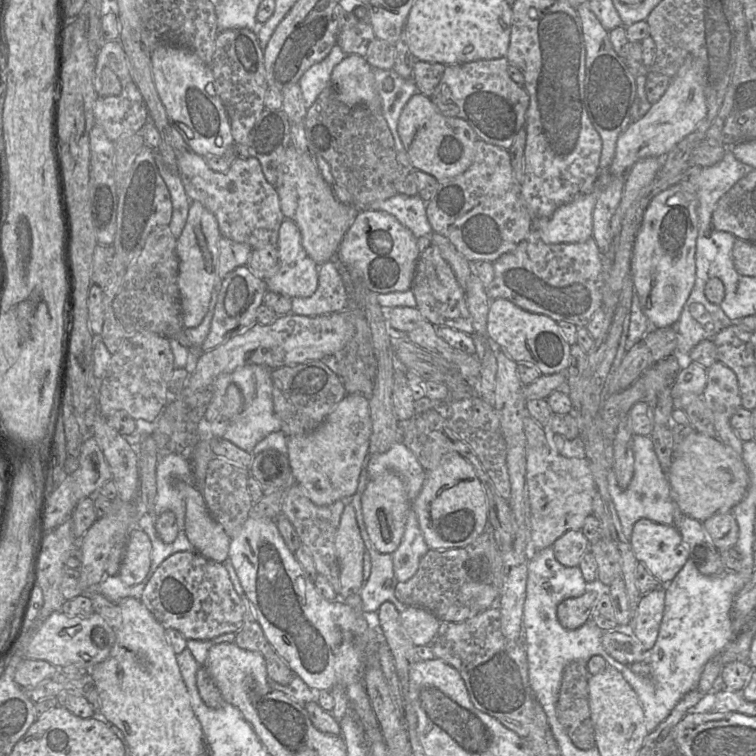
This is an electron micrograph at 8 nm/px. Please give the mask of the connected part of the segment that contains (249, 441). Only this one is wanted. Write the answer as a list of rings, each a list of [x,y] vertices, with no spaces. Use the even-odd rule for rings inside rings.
[[[245,365],[232,372],[219,374],[209,387],[212,390],[212,399],[203,417],[203,420],[207,422],[213,422],[217,418],[230,384],[235,384],[241,390],[244,398],[243,411],[226,429],[222,439],[233,443],[248,453],[252,453],[255,446],[267,435],[281,431],[281,422],[274,413],[272,370],[272,368],[264,365]]]

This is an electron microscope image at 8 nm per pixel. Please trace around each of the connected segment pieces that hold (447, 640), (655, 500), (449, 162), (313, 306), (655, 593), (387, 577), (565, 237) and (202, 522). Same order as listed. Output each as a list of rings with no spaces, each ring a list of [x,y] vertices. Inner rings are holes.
[[[499,602],[488,609],[480,611],[475,617],[467,619],[463,622],[440,621],[438,631],[434,636],[434,638],[432,639],[432,641],[429,643],[429,647],[436,658],[443,660],[444,662],[446,662],[447,664],[449,664],[459,672],[460,676],[462,677],[466,685],[471,702],[478,710],[496,718],[503,726],[512,730],[521,738],[524,739],[527,736],[532,726],[535,726],[535,711],[534,711],[535,696],[529,685],[529,680],[528,680],[528,664],[527,664],[527,656],[526,656],[526,645],[524,643],[524,629],[523,629],[523,642],[509,642],[504,637],[500,628]]]
[[[633,435],[634,474],[629,486],[622,489],[617,482],[614,469],[608,469],[607,482],[609,494],[618,514],[622,531],[630,540],[635,523],[640,519],[648,519],[658,524],[673,525],[673,499],[667,474],[662,469],[654,451],[651,436]]]
[[[421,93],[414,94],[404,106],[397,129],[413,167],[430,174],[437,181],[453,178],[465,172],[473,161],[475,146],[479,140],[466,121],[444,116],[430,98]]]
[[[333,261],[318,267],[318,287],[310,297],[292,299],[291,313],[300,316],[319,316],[350,308],[350,299],[342,277]]]
[[[662,586],[641,595],[634,610],[633,633],[645,651],[650,651],[658,637],[665,609],[666,588]]]
[[[367,461],[364,462],[358,481],[356,493],[351,498],[346,498],[345,503],[350,503],[356,514],[357,524],[366,551],[370,555],[371,572],[369,579],[360,590],[362,610],[364,613],[377,613],[379,607],[386,601],[393,603],[399,613],[407,606],[404,606],[395,596],[394,587],[397,580],[394,574],[391,554],[380,553],[370,541],[366,531],[361,508],[361,497],[368,482]]]
[[[601,173],[593,188],[560,206],[550,217],[533,220],[533,229],[546,244],[583,243],[592,237],[593,209],[603,190]]]
[[[176,482],[186,503],[185,532],[195,552],[215,562],[228,559],[231,538],[211,516],[201,490],[195,484]]]

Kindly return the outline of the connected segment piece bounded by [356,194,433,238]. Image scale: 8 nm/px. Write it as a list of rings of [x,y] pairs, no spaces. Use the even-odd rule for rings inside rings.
[[[396,195],[383,201],[375,201],[367,206],[356,205],[360,211],[382,211],[394,216],[416,238],[431,235],[433,229],[426,215],[426,202],[419,195]]]

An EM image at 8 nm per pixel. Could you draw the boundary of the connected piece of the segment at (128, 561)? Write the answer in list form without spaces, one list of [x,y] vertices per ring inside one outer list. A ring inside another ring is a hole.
[[[139,528],[131,529],[118,574],[126,585],[139,584],[146,578],[151,567],[151,553],[149,536]]]

